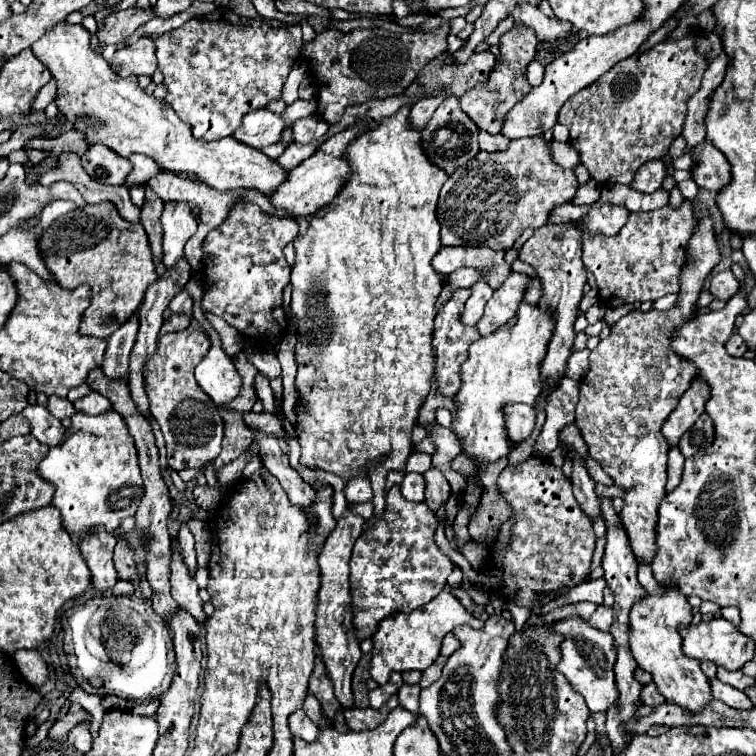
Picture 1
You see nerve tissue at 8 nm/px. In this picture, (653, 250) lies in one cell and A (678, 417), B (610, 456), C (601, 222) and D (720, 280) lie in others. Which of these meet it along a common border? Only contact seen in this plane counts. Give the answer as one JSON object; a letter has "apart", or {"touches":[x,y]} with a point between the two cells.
{"A":"apart","B":{"touches":[688,253]},"C":{"touches":[603,232]},"D":"apart"}

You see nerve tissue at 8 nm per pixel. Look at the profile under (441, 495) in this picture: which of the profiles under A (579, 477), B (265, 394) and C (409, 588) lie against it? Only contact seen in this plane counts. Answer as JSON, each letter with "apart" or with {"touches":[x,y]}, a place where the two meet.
{"A":"apart","B":"apart","C":{"touches":[428,507]}}

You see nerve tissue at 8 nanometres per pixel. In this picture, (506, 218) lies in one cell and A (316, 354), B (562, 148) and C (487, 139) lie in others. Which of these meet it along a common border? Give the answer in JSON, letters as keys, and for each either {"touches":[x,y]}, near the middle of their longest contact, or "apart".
{"A":{"touches":[436,209]},"B":{"touches":[555,160]},"C":{"touches":[497,151]}}

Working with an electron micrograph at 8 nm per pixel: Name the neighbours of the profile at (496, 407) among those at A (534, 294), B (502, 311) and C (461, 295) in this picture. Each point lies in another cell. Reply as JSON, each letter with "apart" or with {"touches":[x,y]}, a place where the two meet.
{"A":{"touches":[530,303]},"B":{"touches":[494,331]},"C":{"touches":[462,363]}}

